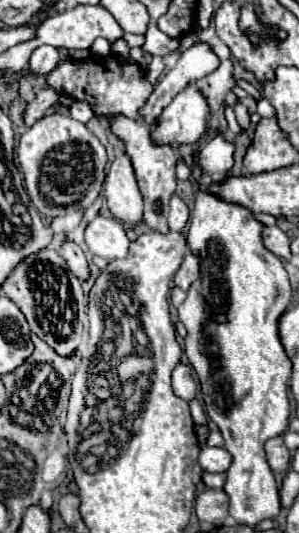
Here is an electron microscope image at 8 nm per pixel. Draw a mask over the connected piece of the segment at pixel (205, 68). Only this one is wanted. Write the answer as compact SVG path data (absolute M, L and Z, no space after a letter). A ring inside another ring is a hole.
M206 44L190 46L178 60L178 64L154 86L154 92L140 108L140 120L146 124L156 124L162 110L172 102L172 98L184 90L184 86L204 78L218 68L218 56Z

